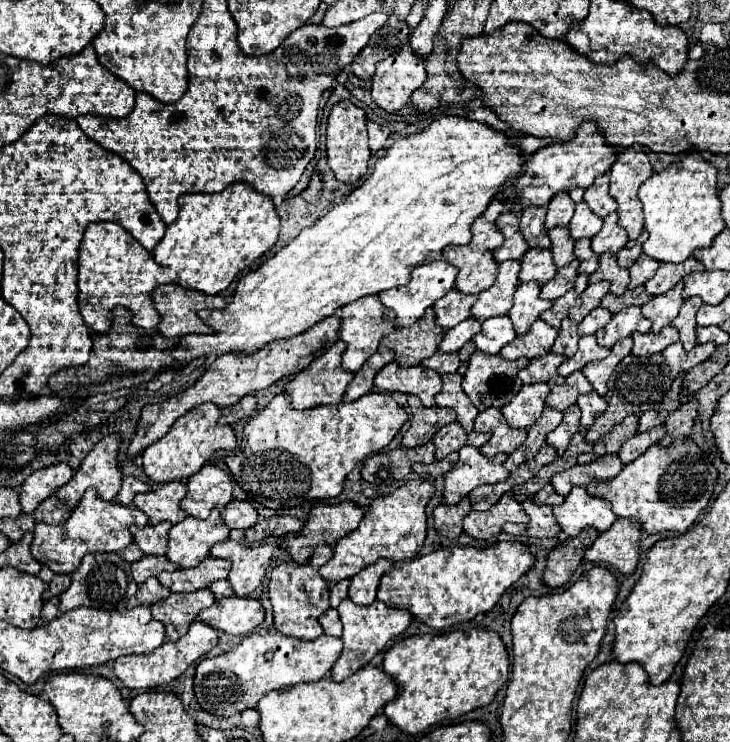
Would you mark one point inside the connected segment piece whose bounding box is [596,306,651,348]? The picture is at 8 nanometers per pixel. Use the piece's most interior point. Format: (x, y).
(630, 320)

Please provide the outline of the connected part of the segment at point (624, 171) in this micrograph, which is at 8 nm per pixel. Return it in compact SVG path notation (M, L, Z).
M626 148L618 154L618 160L610 168L610 194L618 202L620 226L634 240L644 228L642 202L638 200L638 188L654 174L648 156L642 148Z

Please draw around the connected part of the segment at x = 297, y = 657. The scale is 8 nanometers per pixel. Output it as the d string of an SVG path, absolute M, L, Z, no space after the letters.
M254 632L232 650L214 658L204 658L196 666L194 694L206 712L216 716L234 716L248 708L256 708L258 700L272 690L328 676L340 652L342 640L336 636L322 634L318 640L306 642L280 632Z

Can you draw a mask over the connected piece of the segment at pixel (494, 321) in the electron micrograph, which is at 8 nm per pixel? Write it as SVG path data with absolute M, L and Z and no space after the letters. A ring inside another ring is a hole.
M496 316L482 322L482 330L472 340L476 348L484 354L498 354L502 346L510 344L516 338L512 320L508 316Z

